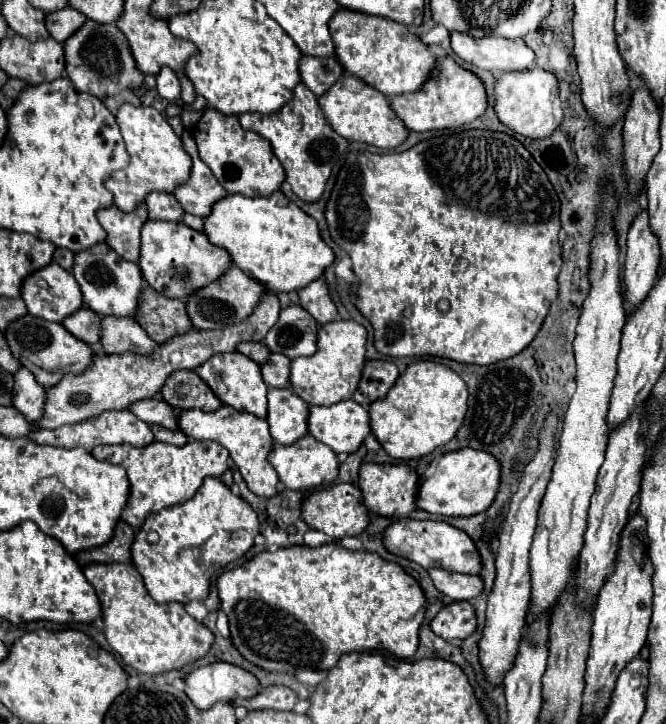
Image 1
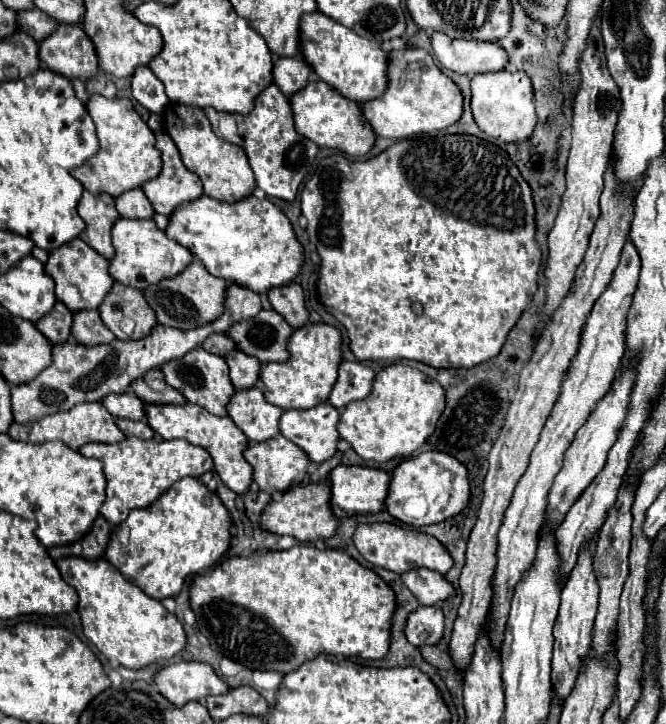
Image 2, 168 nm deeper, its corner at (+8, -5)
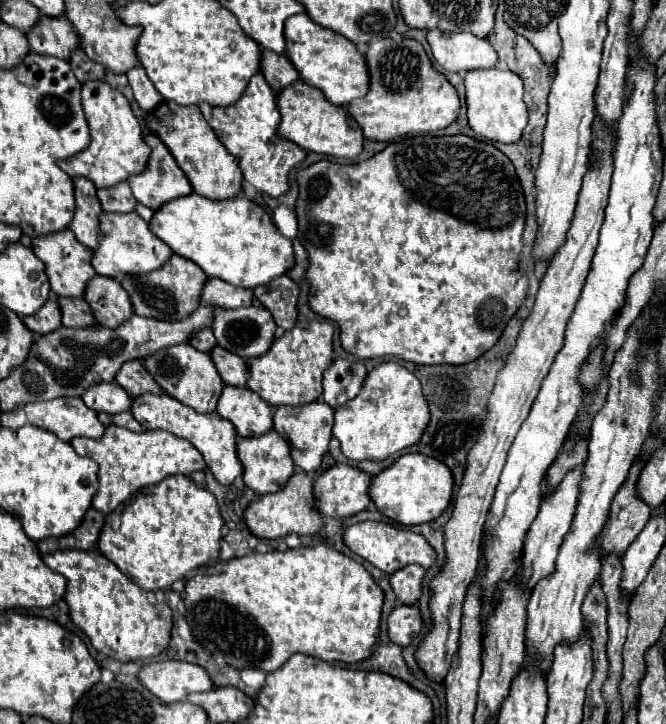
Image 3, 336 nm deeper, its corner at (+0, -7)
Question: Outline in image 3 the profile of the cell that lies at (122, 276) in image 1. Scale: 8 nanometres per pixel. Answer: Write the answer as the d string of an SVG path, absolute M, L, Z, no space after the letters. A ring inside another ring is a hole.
M62 230L58 234L46 234L42 238L32 238L32 250L34 254L44 262L46 266L46 274L48 274L48 282L50 282L50 290L58 296L70 296L70 298L78 298L84 296L84 288L86 282L96 276L92 264L90 264L90 256L92 250L82 246L76 238L72 230Z

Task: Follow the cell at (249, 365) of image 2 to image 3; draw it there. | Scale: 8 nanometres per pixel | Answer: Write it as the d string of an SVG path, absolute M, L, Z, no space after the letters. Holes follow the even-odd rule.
M216 346L214 350L210 350L210 358L220 374L220 378L224 380L224 384L232 384L232 386L244 386L246 384L246 360L222 350L220 346Z

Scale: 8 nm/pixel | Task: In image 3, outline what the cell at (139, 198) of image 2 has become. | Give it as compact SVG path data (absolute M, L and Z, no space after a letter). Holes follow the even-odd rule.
M120 182L118 186L110 188L100 188L96 190L96 194L104 212L132 212L136 206L128 182Z

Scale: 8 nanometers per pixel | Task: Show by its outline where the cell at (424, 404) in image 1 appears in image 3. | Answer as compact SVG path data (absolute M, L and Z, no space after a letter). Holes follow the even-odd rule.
M382 362L366 374L362 390L356 398L346 402L344 406L334 410L334 426L332 436L340 442L340 450L348 460L384 460L394 452L400 452L412 444L416 444L430 422L430 410L424 400L418 378L408 372L398 362Z

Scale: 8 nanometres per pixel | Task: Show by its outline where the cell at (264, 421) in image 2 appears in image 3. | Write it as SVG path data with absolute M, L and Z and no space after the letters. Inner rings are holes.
M224 386L216 412L234 424L234 430L242 438L260 436L272 430L272 408L258 398L250 388Z

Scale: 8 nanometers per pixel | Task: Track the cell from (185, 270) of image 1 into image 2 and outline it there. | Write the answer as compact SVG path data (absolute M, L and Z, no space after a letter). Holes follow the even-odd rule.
M120 218L112 228L112 242L116 248L116 256L110 260L112 278L138 290L146 290L150 284L178 276L194 260L194 254L188 248L182 248L176 240L170 240L154 220Z

